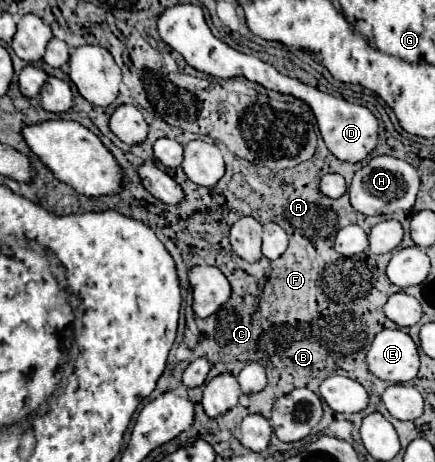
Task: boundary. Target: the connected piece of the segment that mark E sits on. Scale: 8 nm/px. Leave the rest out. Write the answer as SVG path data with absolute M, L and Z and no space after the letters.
M383 329L367 353L369 371L389 383L407 383L417 377L419 353L413 339L401 329Z

